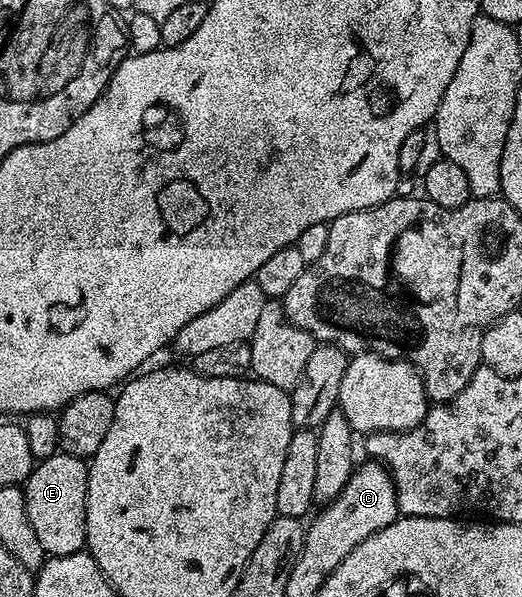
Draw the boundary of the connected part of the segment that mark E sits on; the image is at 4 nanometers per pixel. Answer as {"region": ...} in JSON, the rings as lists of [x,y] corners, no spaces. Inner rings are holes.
{"region":[[[56,452],[48,459],[37,462],[30,478],[24,483],[28,519],[36,530],[36,539],[44,546],[44,551],[50,557],[63,557],[73,553],[83,552],[86,543],[86,492],[88,491],[87,462],[81,457],[70,453]]]}

